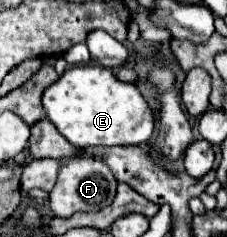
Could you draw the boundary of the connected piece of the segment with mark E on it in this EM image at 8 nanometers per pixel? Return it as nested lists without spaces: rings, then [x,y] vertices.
[[[76,65],[64,71],[64,75],[54,81],[42,93],[42,105],[46,109],[46,117],[54,123],[54,127],[76,147],[94,147],[94,145],[142,145],[154,133],[154,113],[146,99],[132,83],[122,83],[116,79],[112,69],[100,65]]]

